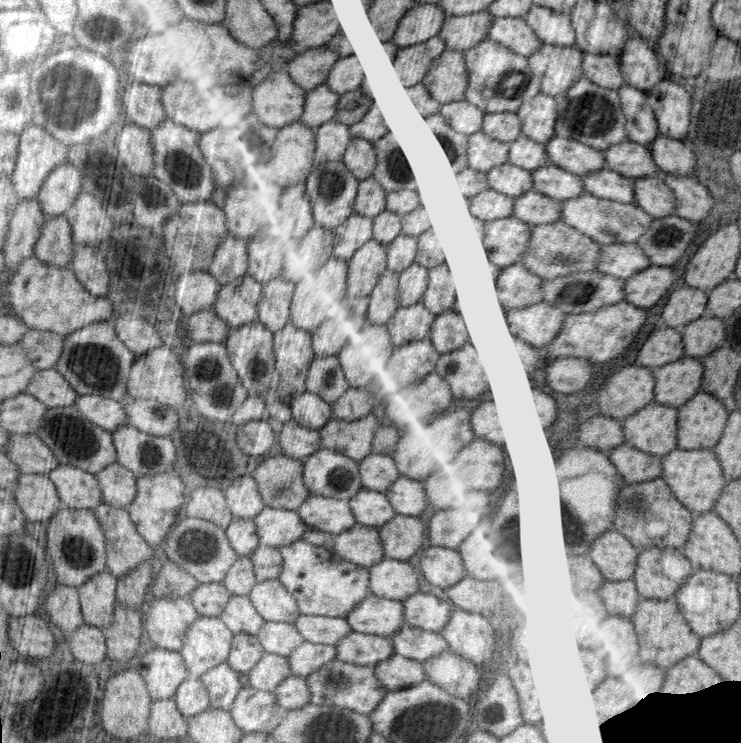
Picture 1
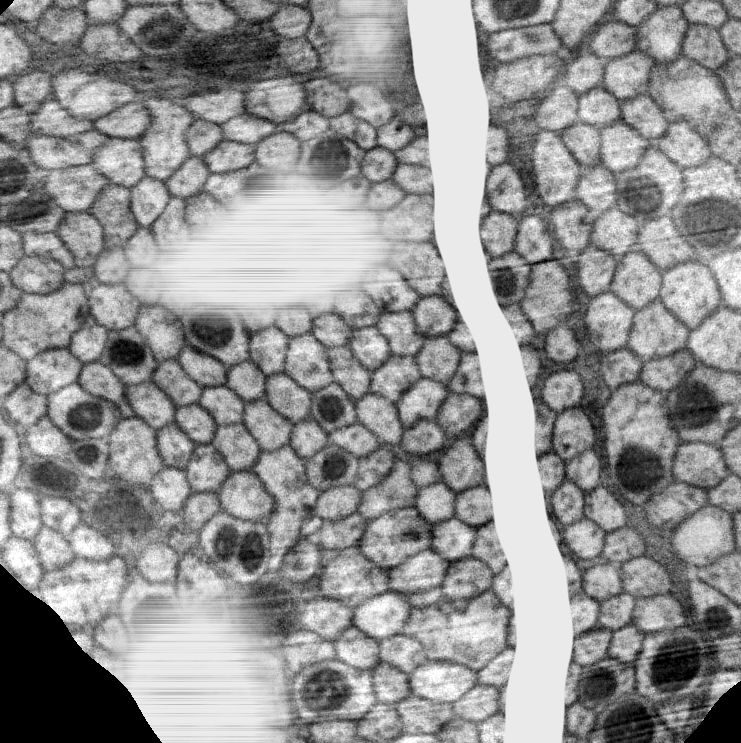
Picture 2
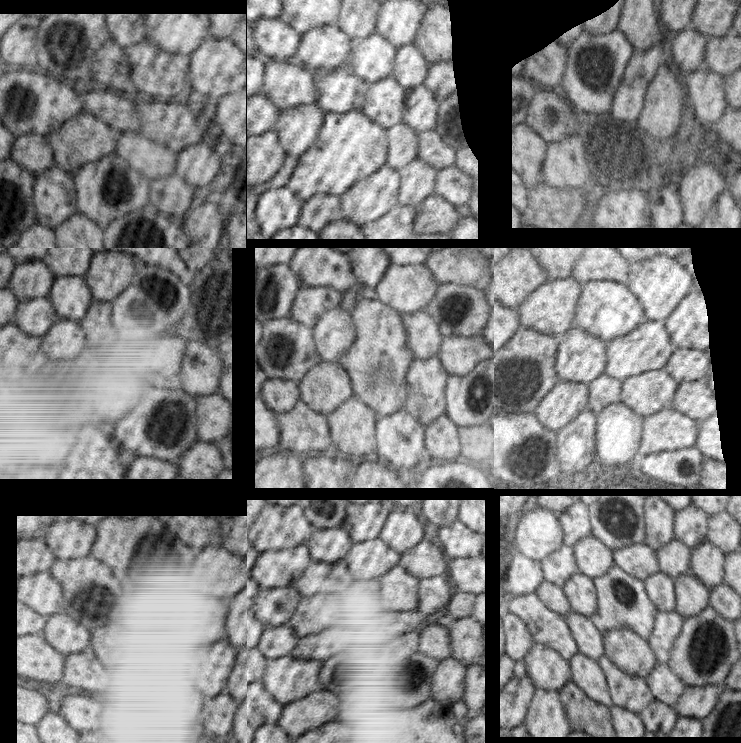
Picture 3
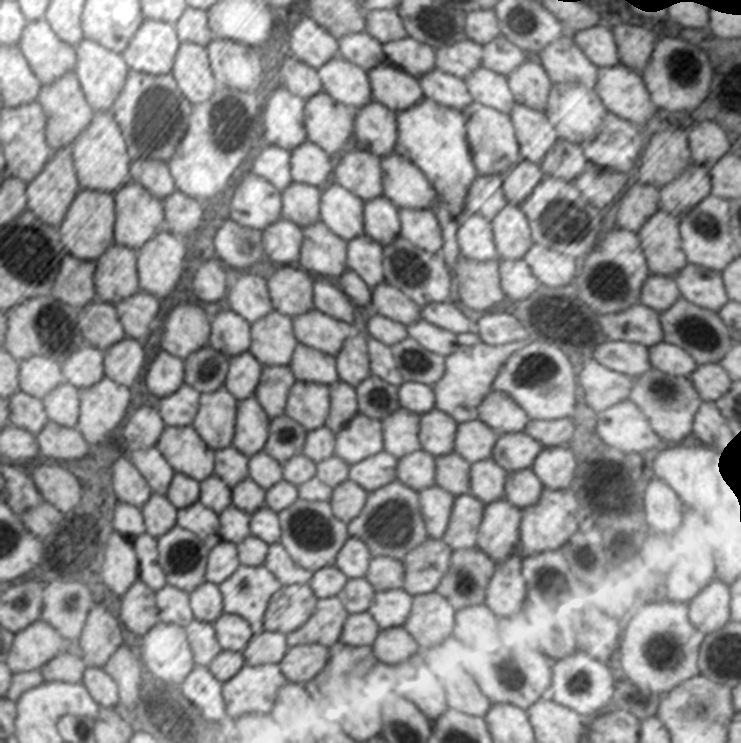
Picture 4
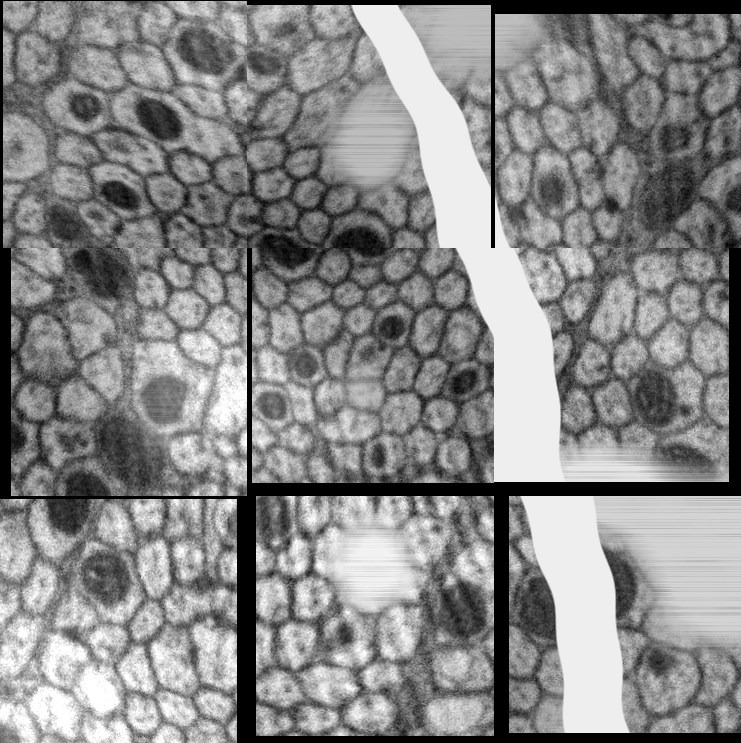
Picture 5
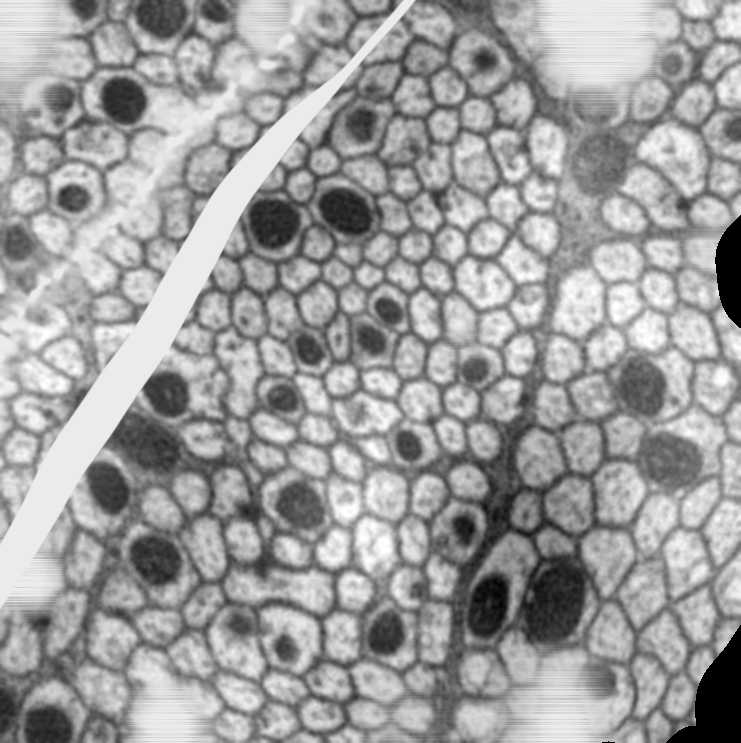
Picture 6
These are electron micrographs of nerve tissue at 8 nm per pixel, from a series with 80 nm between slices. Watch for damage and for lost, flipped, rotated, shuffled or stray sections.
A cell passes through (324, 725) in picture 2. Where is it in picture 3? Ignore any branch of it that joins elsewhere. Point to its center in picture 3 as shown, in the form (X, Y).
(111, 66)

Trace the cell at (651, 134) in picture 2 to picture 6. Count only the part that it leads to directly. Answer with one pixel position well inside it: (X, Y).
(694, 333)

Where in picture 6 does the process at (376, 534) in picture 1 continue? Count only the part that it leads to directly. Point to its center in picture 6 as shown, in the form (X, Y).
(316, 591)

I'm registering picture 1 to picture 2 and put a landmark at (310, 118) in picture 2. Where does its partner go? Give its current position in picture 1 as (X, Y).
(609, 64)

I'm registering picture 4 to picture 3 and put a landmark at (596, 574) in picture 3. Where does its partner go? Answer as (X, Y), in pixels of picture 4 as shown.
(222, 606)

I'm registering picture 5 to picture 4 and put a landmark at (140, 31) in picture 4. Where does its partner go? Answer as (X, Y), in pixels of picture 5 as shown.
(633, 667)

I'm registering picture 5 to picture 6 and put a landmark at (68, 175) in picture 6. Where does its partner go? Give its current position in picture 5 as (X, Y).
(108, 172)

